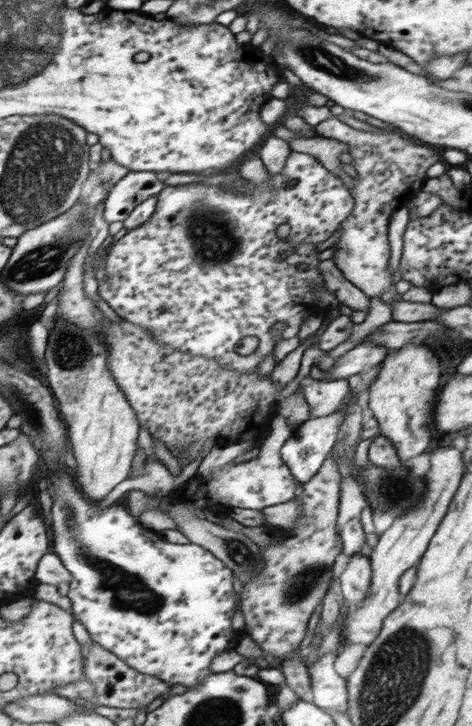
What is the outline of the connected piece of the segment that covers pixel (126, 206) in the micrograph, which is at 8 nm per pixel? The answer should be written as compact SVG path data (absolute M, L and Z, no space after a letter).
M132 172L110 192L105 203L105 220L124 223L137 206L159 195L167 186L156 172Z

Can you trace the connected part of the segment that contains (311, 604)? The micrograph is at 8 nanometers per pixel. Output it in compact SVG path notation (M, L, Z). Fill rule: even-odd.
M330 452L320 470L309 481L302 484L302 494L300 494L302 503L299 504L301 516L297 519L296 525L288 529L288 536L276 536L275 539L280 540L278 544L263 548L264 558L268 560L268 565L248 585L241 586L241 610L246 618L244 633L249 635L268 655L284 662L281 671L289 686L288 690L294 690L300 699L308 699L311 692L310 671L306 670L306 665L300 661L302 658L300 642L306 638L310 616L316 612L322 598L327 596L332 580L334 580L334 574L332 574L334 562L338 554L342 552L342 541L340 542L338 532L336 532L338 496L341 490L338 466L338 458L334 458L334 453Z

